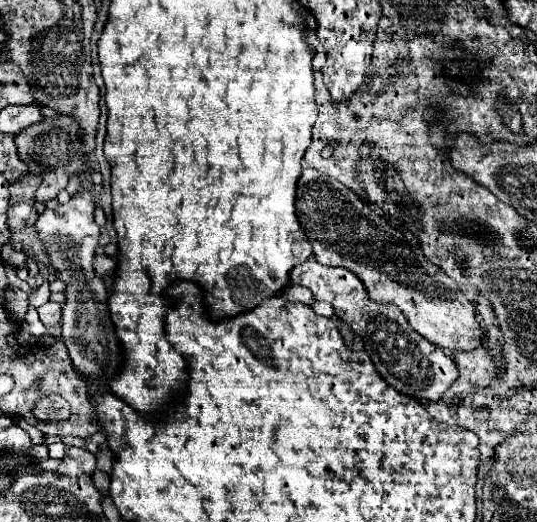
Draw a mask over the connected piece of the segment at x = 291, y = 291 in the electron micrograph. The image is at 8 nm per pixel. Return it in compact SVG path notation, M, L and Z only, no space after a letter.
M291 285L289 289L285 289L283 291L283 297L287 297L287 299L291 299L291 301L295 301L295 303L303 303L303 305L307 305L307 307L311 307L313 305L313 295L305 289L305 287L297 287L297 285Z

